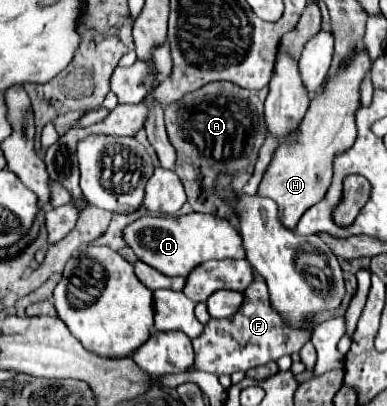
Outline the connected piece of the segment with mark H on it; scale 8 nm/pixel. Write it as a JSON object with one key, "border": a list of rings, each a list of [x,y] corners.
{"border":[[[355,48],[347,62],[329,76],[323,90],[311,100],[299,126],[299,144],[281,144],[263,176],[259,196],[267,196],[277,202],[279,216],[287,228],[295,228],[299,218],[323,200],[333,178],[333,160],[341,152],[349,150],[357,136],[355,114],[361,106],[361,82],[371,70],[371,58],[365,48]]]}

